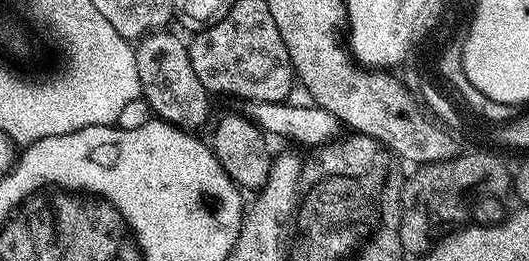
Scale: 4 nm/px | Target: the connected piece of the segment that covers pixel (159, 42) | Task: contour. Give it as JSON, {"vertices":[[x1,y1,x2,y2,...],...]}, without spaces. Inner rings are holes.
{"vertices":[[151,31,138,38,134,46,141,97,144,102,147,100,148,107,155,112,152,114,158,120,195,131,198,125,207,121,209,94,201,79,197,79,197,71,193,71,188,42,182,41,175,33,167,32]]}

